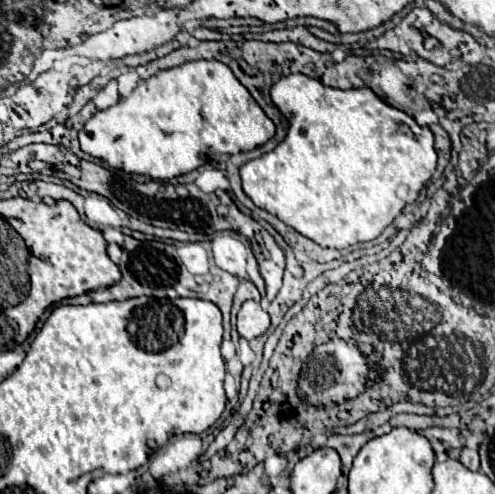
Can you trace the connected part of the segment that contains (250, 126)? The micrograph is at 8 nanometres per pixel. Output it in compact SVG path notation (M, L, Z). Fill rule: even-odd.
M199 59L151 75L137 85L129 97L119 99L105 111L97 111L79 131L79 147L83 153L105 161L113 169L165 181L201 167L215 155L257 149L273 135L275 123L261 111L255 99L251 99L251 93L237 81L233 71L221 61Z

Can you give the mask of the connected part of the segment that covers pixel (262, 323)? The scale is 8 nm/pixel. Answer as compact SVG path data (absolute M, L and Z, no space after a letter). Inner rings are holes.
M245 301L237 313L237 333L245 339L255 339L269 327L269 315L255 301Z

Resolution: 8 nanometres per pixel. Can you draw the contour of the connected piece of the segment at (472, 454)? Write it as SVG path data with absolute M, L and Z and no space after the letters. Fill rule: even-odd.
M463 447L459 461L461 461L467 469L471 469L471 471L479 471L479 453L477 453L477 451Z

